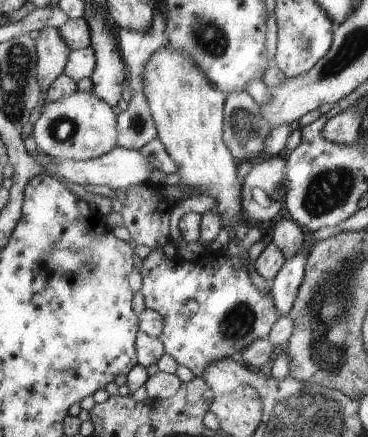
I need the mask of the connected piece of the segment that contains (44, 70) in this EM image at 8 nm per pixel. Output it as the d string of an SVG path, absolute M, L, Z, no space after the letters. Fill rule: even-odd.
M43 27L40 36L34 40L36 46L36 77L41 85L41 100L39 106L33 108L29 122L34 125L41 116L41 110L46 100L45 92L49 85L64 73L69 53L72 51L61 36L58 28Z

